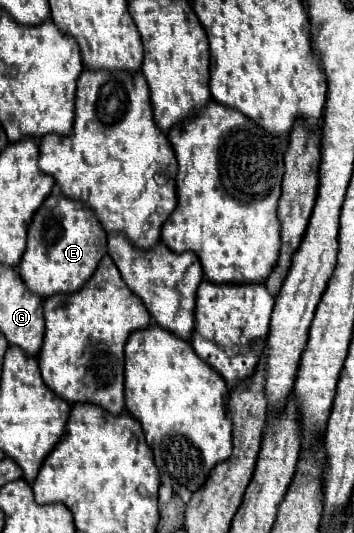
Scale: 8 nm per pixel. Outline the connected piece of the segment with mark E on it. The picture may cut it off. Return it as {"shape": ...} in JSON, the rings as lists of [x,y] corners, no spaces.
{"shape":[[[54,188],[32,218],[32,224],[28,228],[28,244],[18,272],[28,290],[46,300],[56,294],[78,292],[90,280],[104,254],[106,234],[92,210],[62,196],[60,190]]]}

